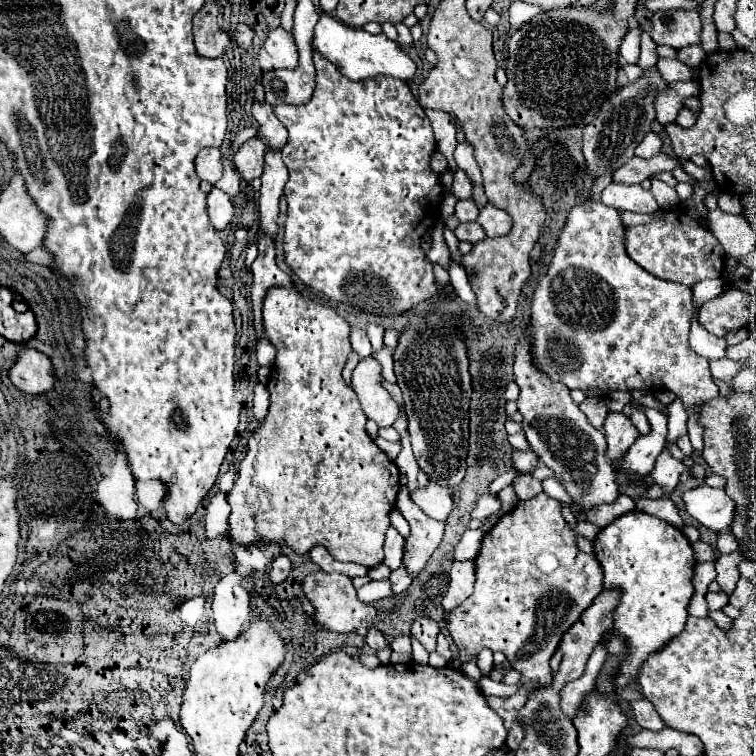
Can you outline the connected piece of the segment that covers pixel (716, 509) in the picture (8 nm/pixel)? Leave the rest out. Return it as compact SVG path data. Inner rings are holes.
M699 485L683 493L683 501L693 519L717 533L731 527L735 519L735 501L723 489Z

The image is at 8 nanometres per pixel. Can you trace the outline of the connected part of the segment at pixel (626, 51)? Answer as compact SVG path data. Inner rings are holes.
M633 27L625 33L623 37L623 43L619 47L619 55L627 61L627 63L637 63L639 59L639 35L641 35L641 29L639 27Z

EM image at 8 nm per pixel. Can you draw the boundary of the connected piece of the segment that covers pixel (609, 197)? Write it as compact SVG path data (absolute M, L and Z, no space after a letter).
M615 181L603 189L601 203L615 207L619 211L635 211L635 213L655 213L659 209L651 191L645 191L641 185L625 185Z

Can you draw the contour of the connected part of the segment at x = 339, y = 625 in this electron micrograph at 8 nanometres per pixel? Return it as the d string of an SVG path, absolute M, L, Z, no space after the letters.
M317 571L305 577L303 583L303 593L305 597L315 605L317 615L315 621L327 625L327 629L335 631L335 633L351 633L351 631L359 631L361 635L365 635L365 631L375 625L379 611L369 605L359 601L355 587L351 583L351 579L347 575L341 573L325 573L325 571Z

